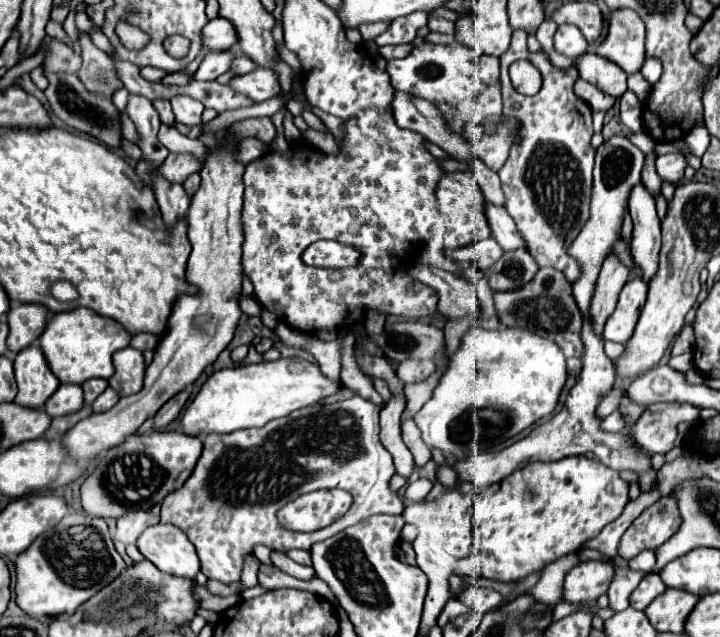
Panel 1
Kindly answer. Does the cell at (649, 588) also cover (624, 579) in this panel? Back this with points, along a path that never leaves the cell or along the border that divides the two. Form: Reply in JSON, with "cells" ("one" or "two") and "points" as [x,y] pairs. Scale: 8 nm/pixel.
{"cells":"two","points":[[630,607],[629,598],[632,596],[632,593],[637,589],[637,586],[641,583],[641,580],[646,576],[646,573]]}

